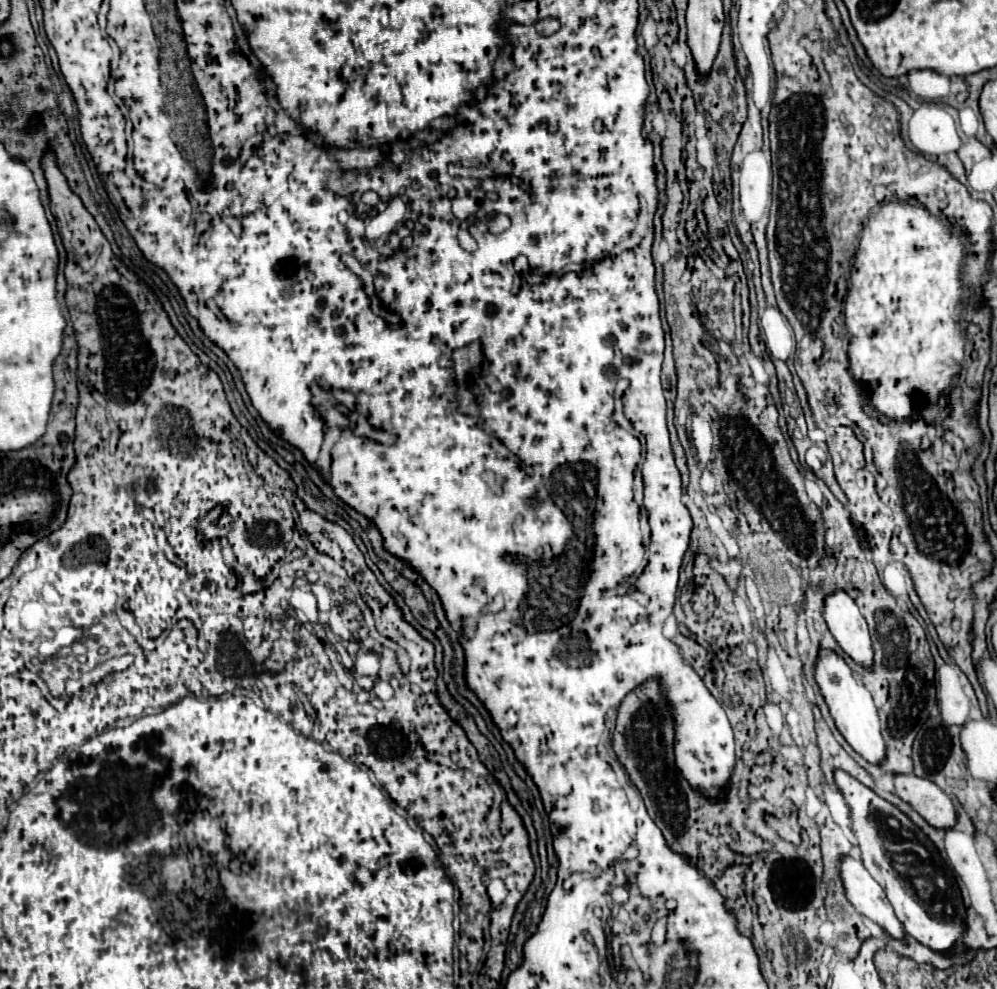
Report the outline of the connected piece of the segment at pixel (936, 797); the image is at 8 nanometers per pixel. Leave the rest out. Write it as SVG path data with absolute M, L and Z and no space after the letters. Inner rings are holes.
M910 773L894 777L894 785L896 795L902 801L908 801L912 809L916 809L932 827L950 829L956 825L958 813L952 799L932 781L920 779Z

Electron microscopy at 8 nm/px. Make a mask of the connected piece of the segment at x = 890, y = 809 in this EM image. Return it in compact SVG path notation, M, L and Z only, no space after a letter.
M836 771L836 785L840 787L844 799L848 801L848 805L852 809L854 835L856 835L858 847L862 851L864 867L886 891L886 897L892 903L896 917L904 923L906 933L912 935L922 945L926 945L928 949L934 949L944 955L952 955L954 947L960 943L960 939L966 931L966 907L964 907L956 877L950 871L950 867L946 865L946 861L940 857L940 851L936 849L936 845L900 809L896 809L892 803L878 797L872 789L868 789L866 785L856 781L848 773Z

